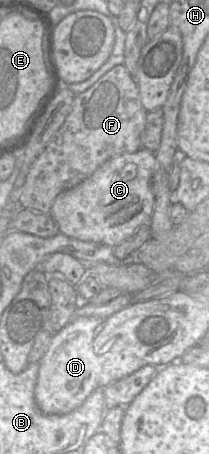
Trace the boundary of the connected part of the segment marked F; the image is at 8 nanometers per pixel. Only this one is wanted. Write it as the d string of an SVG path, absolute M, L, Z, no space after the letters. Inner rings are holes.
M123 64L113 67L89 89L77 94L71 113L43 152L33 162L27 174L19 198L23 208L49 214L54 199L62 191L80 184L109 159L141 149L141 134L145 128L147 113L148 111L141 103L138 86Z

